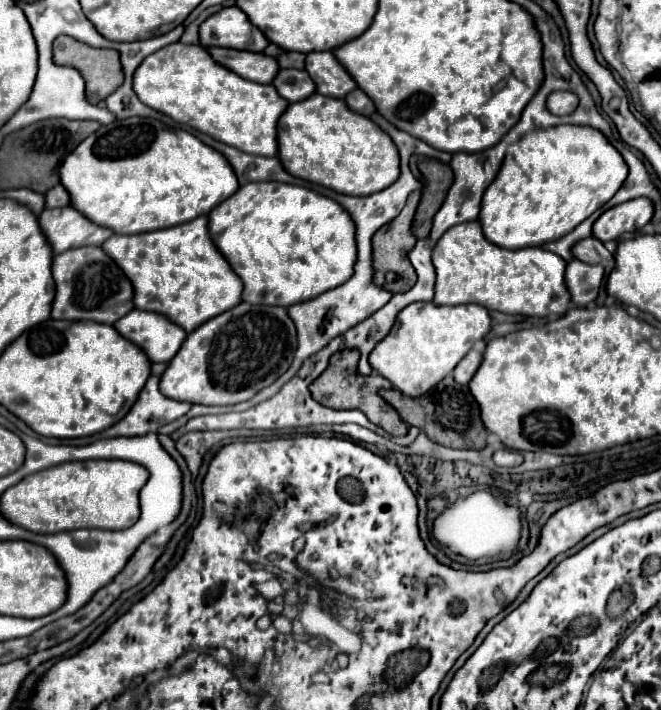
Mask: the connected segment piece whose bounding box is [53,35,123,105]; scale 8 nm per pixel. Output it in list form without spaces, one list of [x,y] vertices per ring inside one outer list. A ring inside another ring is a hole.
[[[59,35],[53,43],[53,61],[57,65],[67,65],[67,67],[75,67],[83,79],[85,79],[85,95],[87,101],[91,105],[97,105],[99,101],[103,101],[107,95],[111,95],[121,83],[123,83],[123,71],[121,71],[121,63],[119,63],[119,53],[115,49],[95,49],[89,47],[69,35]]]

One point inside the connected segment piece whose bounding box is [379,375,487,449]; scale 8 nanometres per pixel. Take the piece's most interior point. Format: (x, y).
(449, 415)

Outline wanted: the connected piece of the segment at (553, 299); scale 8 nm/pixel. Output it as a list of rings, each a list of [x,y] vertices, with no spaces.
[[[479,221],[459,223],[447,229],[435,243],[431,261],[435,267],[435,305],[477,303],[503,313],[545,317],[549,313],[565,313],[571,303],[563,285],[565,261],[559,255],[541,247],[497,247],[483,237]]]

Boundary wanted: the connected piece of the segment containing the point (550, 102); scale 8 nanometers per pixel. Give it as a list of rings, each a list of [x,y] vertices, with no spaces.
[[[553,91],[549,97],[547,97],[547,109],[553,113],[553,115],[567,115],[567,113],[573,113],[575,107],[577,107],[577,95],[571,93],[571,91]]]

